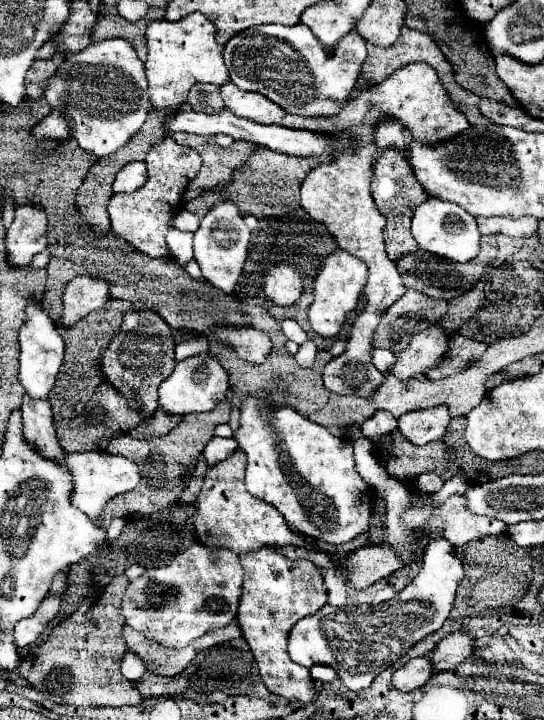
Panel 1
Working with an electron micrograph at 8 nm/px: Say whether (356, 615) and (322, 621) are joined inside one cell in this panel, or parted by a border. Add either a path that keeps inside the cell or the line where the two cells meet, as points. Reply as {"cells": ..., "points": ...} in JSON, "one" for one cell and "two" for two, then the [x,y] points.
{"cells":"one","points":[[340,629],[330,624]]}

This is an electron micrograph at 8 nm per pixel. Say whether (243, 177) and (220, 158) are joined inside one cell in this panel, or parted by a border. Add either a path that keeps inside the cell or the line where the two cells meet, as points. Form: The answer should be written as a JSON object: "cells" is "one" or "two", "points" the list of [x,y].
{"cells":"two","points":[[213,188],[215,186],[227,186],[233,178],[233,173],[238,168],[241,168],[246,163],[246,160],[249,160],[252,152],[255,151]]}

